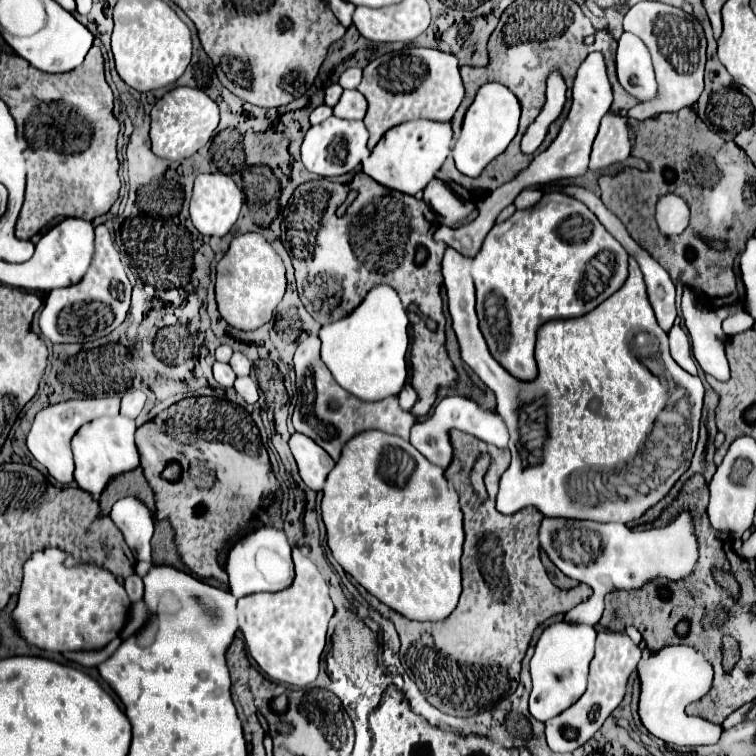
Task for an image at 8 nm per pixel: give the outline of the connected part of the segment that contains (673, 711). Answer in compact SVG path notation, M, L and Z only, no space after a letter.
M667 645L659 651L643 649L643 657L637 665L637 675L641 681L641 697L639 697L639 717L645 729L673 745L713 745L719 741L723 727L717 723L709 723L699 717L689 717L685 707L705 697L705 691L713 687L713 665L689 645Z

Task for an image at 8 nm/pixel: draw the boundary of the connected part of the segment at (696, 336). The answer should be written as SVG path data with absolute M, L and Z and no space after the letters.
M683 287L683 317L691 335L693 353L701 369L719 381L729 379L729 363L725 355L725 331L715 313L703 309L689 287Z

